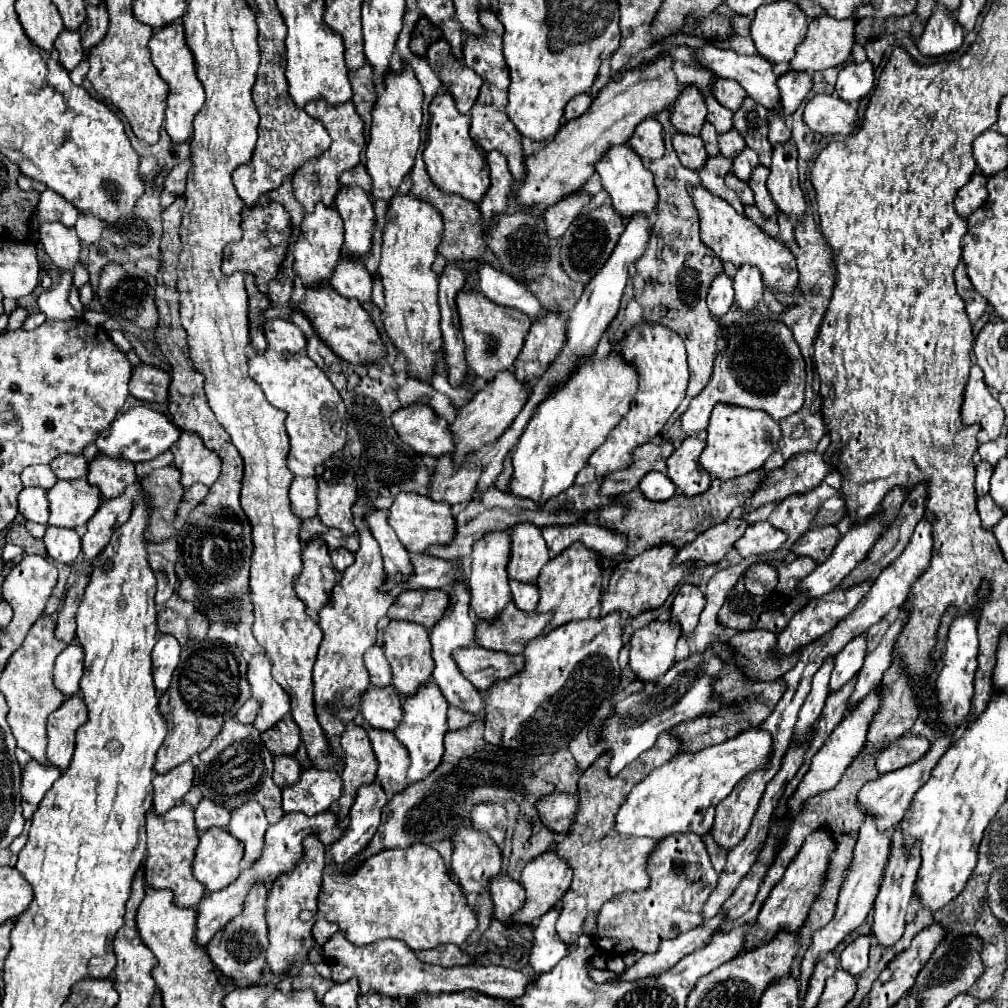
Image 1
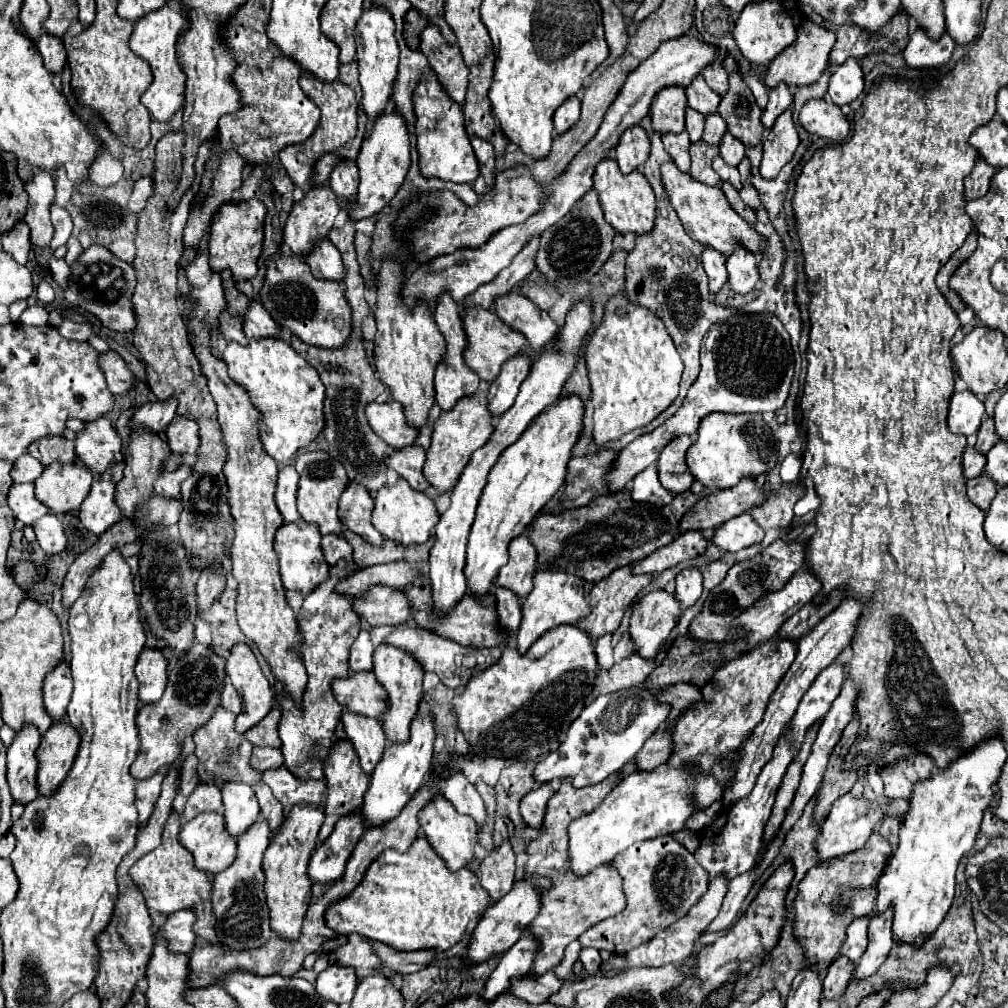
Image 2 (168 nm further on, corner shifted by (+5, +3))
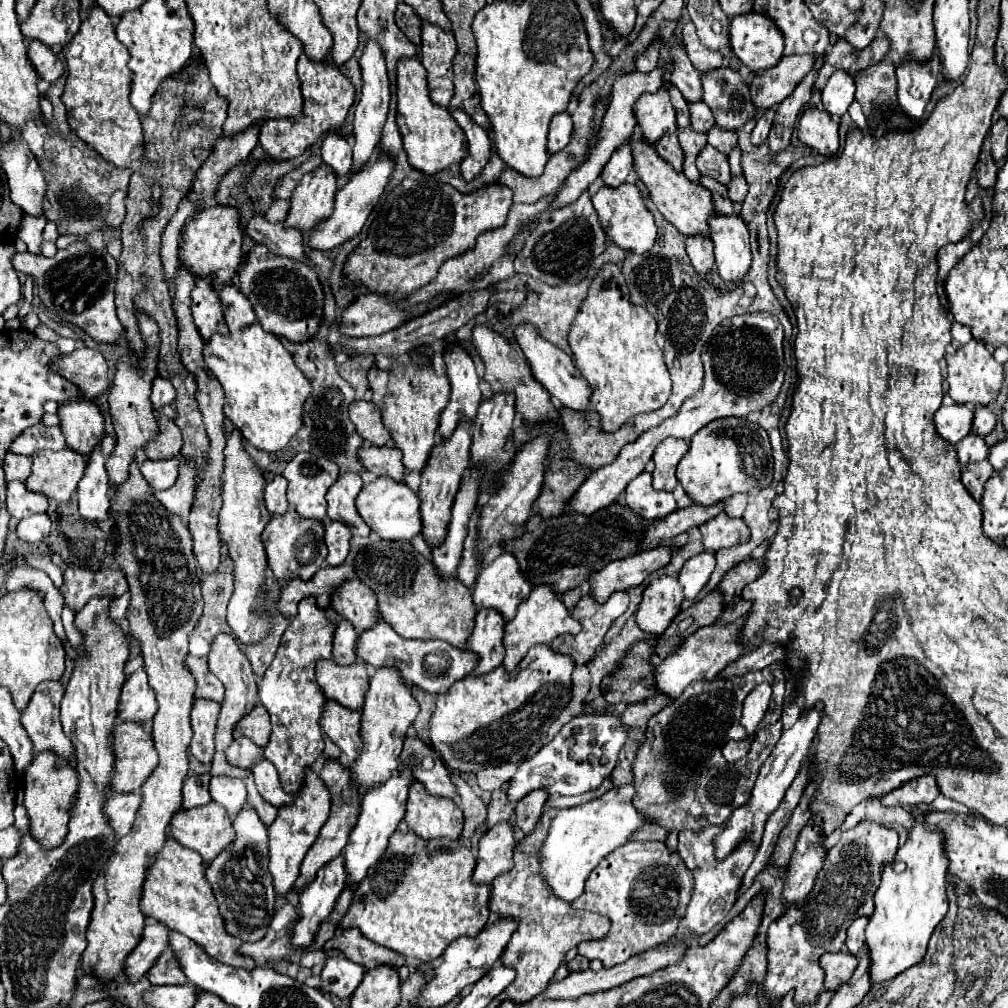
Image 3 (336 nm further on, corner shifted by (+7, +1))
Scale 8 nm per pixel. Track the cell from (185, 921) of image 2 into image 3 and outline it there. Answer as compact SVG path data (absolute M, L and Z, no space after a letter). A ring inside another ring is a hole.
M162 922L148 924L144 928L140 944L132 950L132 954L126 960L128 962L126 976L130 982L140 980L140 976L144 976L152 968L156 958L160 958L160 954L168 948L168 934L170 932L172 930L168 930L168 926L164 926Z

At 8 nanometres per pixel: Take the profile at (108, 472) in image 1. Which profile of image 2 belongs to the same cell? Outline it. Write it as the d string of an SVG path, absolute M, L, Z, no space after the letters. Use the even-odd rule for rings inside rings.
M108 418L84 422L84 430L76 434L76 456L98 474L124 460L120 438Z

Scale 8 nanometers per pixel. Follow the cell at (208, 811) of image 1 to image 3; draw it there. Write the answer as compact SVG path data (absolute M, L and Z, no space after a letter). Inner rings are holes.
M198 774L198 776L192 776L184 782L184 788L182 788L182 796L184 796L184 802L182 802L182 808L196 808L196 806L206 806L208 802L212 802L210 794L208 794L208 782L210 782L210 774Z

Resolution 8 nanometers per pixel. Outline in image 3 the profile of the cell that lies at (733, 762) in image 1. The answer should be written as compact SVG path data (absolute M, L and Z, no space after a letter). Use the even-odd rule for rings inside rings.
M632 784L614 786L596 800L574 808L558 810L554 814L550 834L540 852L540 862L542 876L546 878L548 886L556 896L568 902L576 900L582 894L584 882L592 868L596 868L598 862L606 858L612 850L624 846L624 842L628 842L636 830L650 824L650 818L646 814L640 814L640 810L636 810L636 806L632 804L634 796L636 788Z

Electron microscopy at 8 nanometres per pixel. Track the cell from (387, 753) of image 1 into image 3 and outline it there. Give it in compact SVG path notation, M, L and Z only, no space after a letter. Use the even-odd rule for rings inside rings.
M328 700L320 724L324 734L332 738L332 742L350 758L350 762L360 756L360 750L364 750L364 742L360 738L360 712Z

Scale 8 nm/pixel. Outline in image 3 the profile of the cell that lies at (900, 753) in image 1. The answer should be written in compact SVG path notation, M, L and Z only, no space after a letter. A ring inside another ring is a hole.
M926 774L926 776L920 776L912 782L906 782L904 786L884 794L880 798L880 802L884 806L910 806L910 804L916 804L916 806L924 806L924 804L930 804L936 796L940 794L938 786L936 786L936 778Z

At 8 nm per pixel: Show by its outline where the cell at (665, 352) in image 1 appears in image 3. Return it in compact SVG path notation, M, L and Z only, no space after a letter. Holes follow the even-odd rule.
M606 264L596 274L568 338L576 366L592 388L588 406L598 412L604 432L616 432L632 416L654 412L670 398L672 380L656 334L658 324L648 310L628 302L628 286L620 268Z

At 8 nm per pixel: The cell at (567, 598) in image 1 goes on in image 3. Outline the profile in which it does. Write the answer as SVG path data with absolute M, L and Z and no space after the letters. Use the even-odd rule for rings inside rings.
M534 586L530 596L518 608L516 616L506 624L506 632L504 632L504 646L506 646L504 666L506 666L506 670L512 670L514 666L518 666L520 660L524 658L526 650L530 650L532 646L550 644L560 634L568 634L568 632L576 634L578 630L580 630L580 624L576 622L576 618L572 618L572 612L566 608L560 594L556 594L550 586Z

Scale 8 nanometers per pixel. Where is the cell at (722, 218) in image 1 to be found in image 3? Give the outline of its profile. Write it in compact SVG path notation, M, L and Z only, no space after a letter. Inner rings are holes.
M642 140L632 142L632 150L634 150L634 166L636 172L640 176L640 180L648 186L650 196L656 204L656 208L662 212L662 216L674 224L684 236L692 236L692 234L708 234L708 218L712 218L712 214L716 214L716 208L712 206L712 194L708 194L708 190L704 190L704 186L688 182L688 178L684 178L684 174L672 170L672 166L668 166L668 162L664 162L654 146L644 144Z

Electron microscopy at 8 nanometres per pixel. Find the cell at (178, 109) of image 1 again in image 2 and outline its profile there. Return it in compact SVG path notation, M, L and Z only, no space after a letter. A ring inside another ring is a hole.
M164 4L162 8L144 14L140 20L136 20L134 24L134 32L130 36L130 48L134 50L136 56L140 56L142 60L146 60L152 68L152 84L148 86L148 90L142 94L142 104L150 110L150 114L158 120L170 120L174 116L174 112L184 104L184 82L186 82L186 74L182 72L182 66L178 64L178 56L176 56L176 44L178 44L178 36L186 32L186 16L182 12L170 10L168 4Z

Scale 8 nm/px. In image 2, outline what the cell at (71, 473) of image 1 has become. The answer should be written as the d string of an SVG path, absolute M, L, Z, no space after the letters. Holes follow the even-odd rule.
M44 436L44 438L34 440L28 446L28 454L34 456L44 466L52 462L74 462L76 460L74 442L62 436Z

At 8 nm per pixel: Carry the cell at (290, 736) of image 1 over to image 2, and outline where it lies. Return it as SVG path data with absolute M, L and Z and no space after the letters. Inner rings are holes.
M274 706L266 718L262 718L256 726L252 726L248 732L244 732L242 736L254 744L254 746L274 746L274 748L280 748L282 742L278 740L278 706Z

